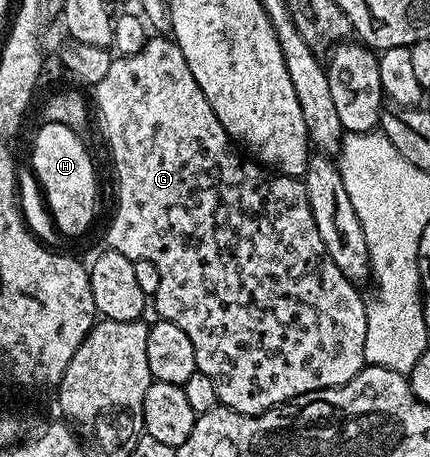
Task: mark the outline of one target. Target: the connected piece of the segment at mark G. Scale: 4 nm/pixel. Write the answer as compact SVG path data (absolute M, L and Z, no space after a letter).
M151 36L141 52L112 57L109 72L105 72L105 76L101 76L93 88L93 106L99 109L97 122L103 125L111 158L115 161L115 178L119 181L119 203L115 206L115 219L107 230L106 245L129 259L149 260L155 265L159 273L159 287L153 295L153 310L155 306L159 313L156 315L162 321L177 324L177 328L189 336L193 344L195 369L213 380L213 388L217 388L220 403L238 414L260 414L305 392L344 386L353 380L353 376L357 376L357 372L365 365L363 353L368 307L363 306L362 296L355 291L358 290L356 283L349 281L341 268L329 260L329 252L325 252L325 240L321 240L317 232L306 185L287 174L272 172L258 161L240 153L225 128L221 128L217 112L209 108L205 92L197 88L197 80L193 80L193 72L189 72L189 64L185 64L185 56L179 45L170 37Z

